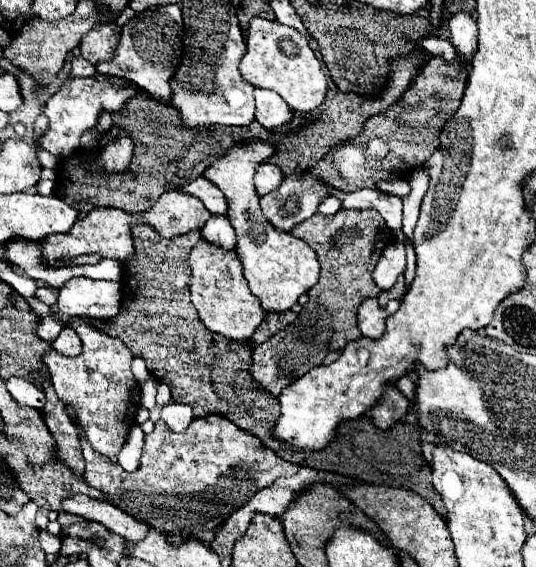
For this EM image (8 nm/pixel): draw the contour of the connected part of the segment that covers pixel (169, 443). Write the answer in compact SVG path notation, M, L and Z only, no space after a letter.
M210 415L202 419L194 419L190 427L184 433L174 433L170 431L164 421L156 421L156 427L150 435L144 437L142 449L142 465L136 473L126 473L124 469L116 467L108 457L102 457L92 449L92 445L82 437L82 429L78 429L78 437L82 443L82 455L86 461L86 471L84 479L100 489L102 493L108 495L112 505L122 509L124 513L156 527L158 531L174 531L174 533L184 533L184 535L200 535L202 539L212 539L214 529L224 525L226 517L234 513L234 509L240 509L246 505L258 489L270 487L278 477L292 477L294 469L300 469L296 463L288 463L268 447L262 445L262 441L240 427L232 425L226 417L220 415Z

